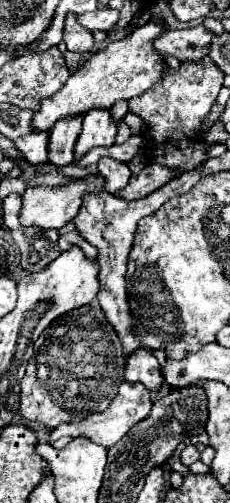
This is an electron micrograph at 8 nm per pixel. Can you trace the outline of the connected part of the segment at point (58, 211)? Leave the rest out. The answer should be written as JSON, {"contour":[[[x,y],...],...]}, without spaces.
{"contour":[[[98,173],[72,179],[68,187],[30,187],[22,195],[20,221],[42,229],[60,229],[76,217],[84,191],[92,191],[92,187],[96,187],[96,191],[104,189],[104,179],[100,179]]]}

